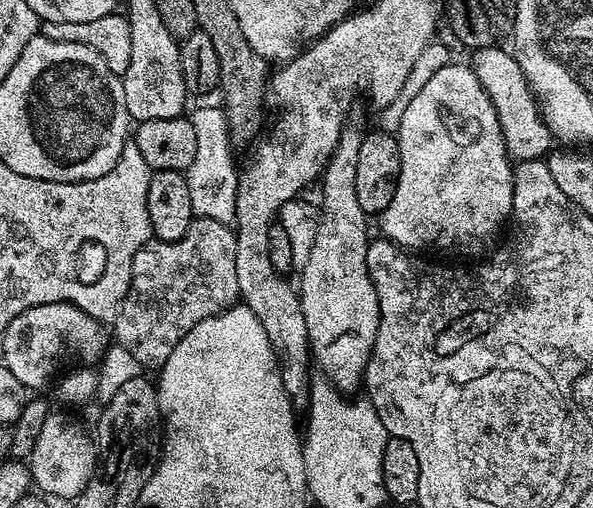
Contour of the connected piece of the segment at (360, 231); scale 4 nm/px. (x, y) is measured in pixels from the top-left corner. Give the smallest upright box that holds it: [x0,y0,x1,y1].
[297,128,379,392]

